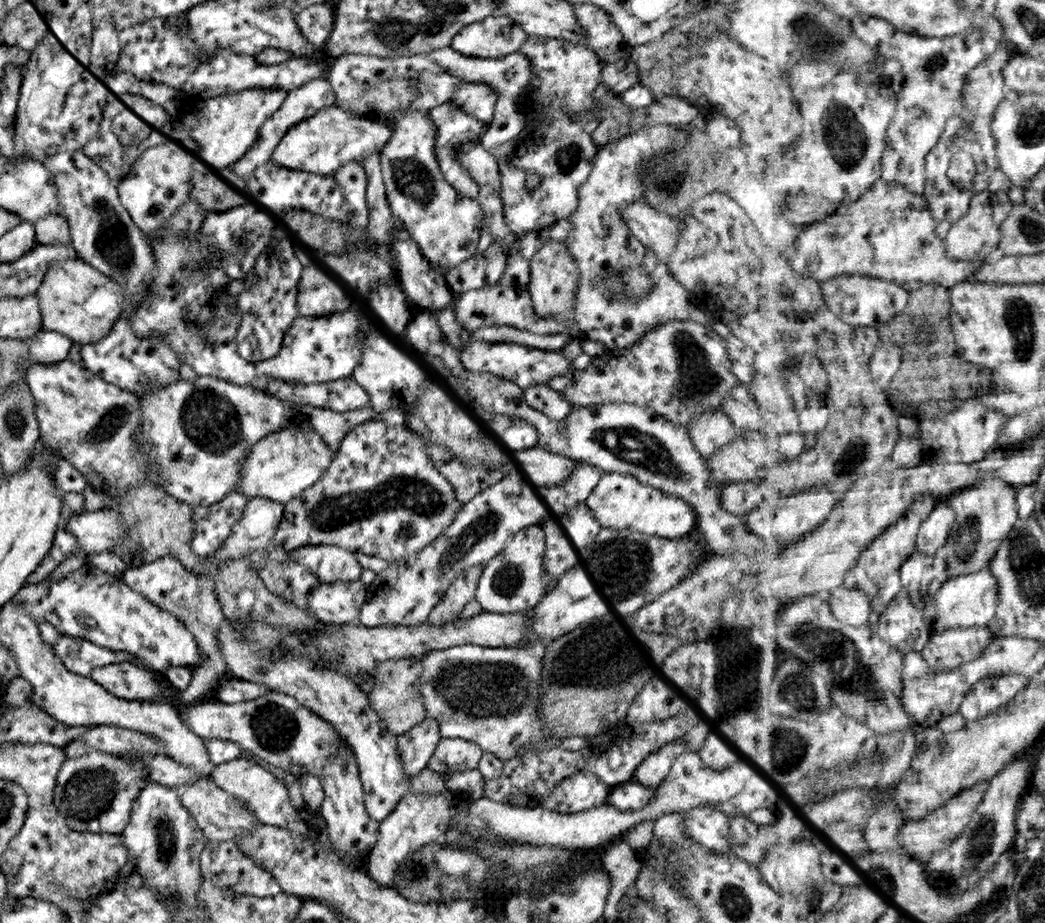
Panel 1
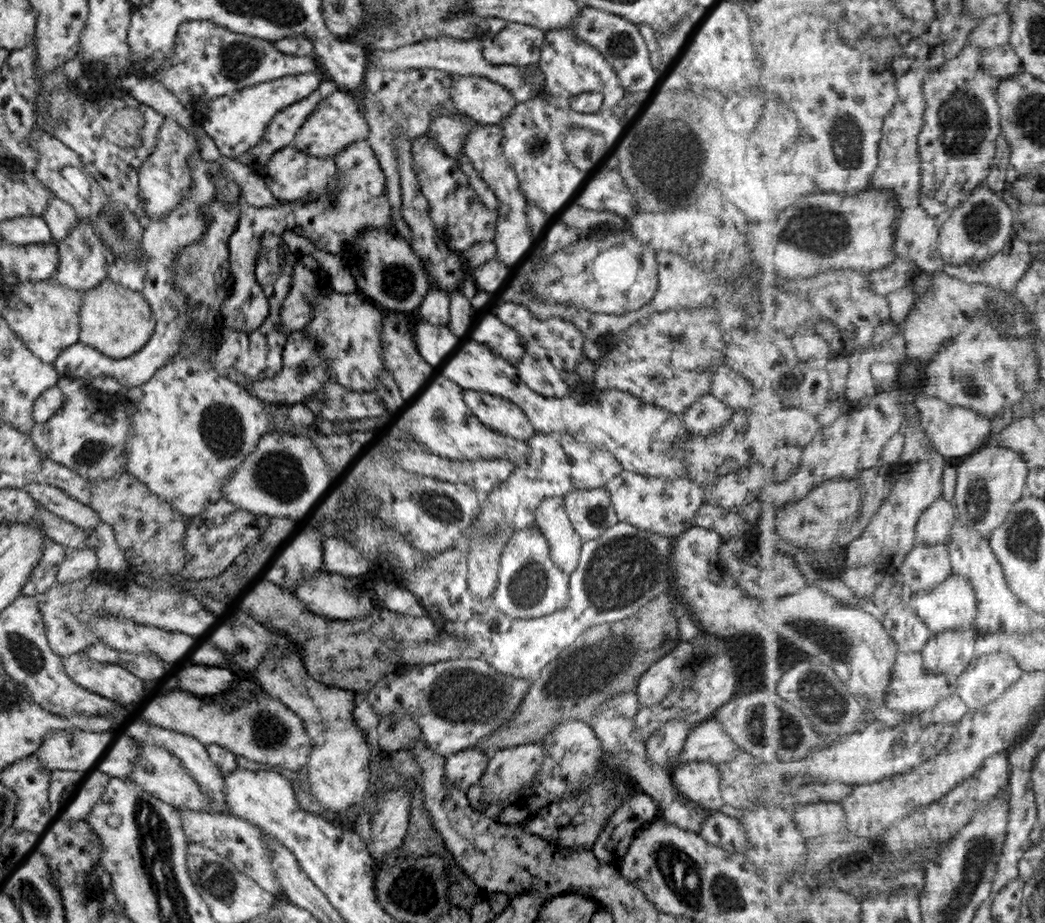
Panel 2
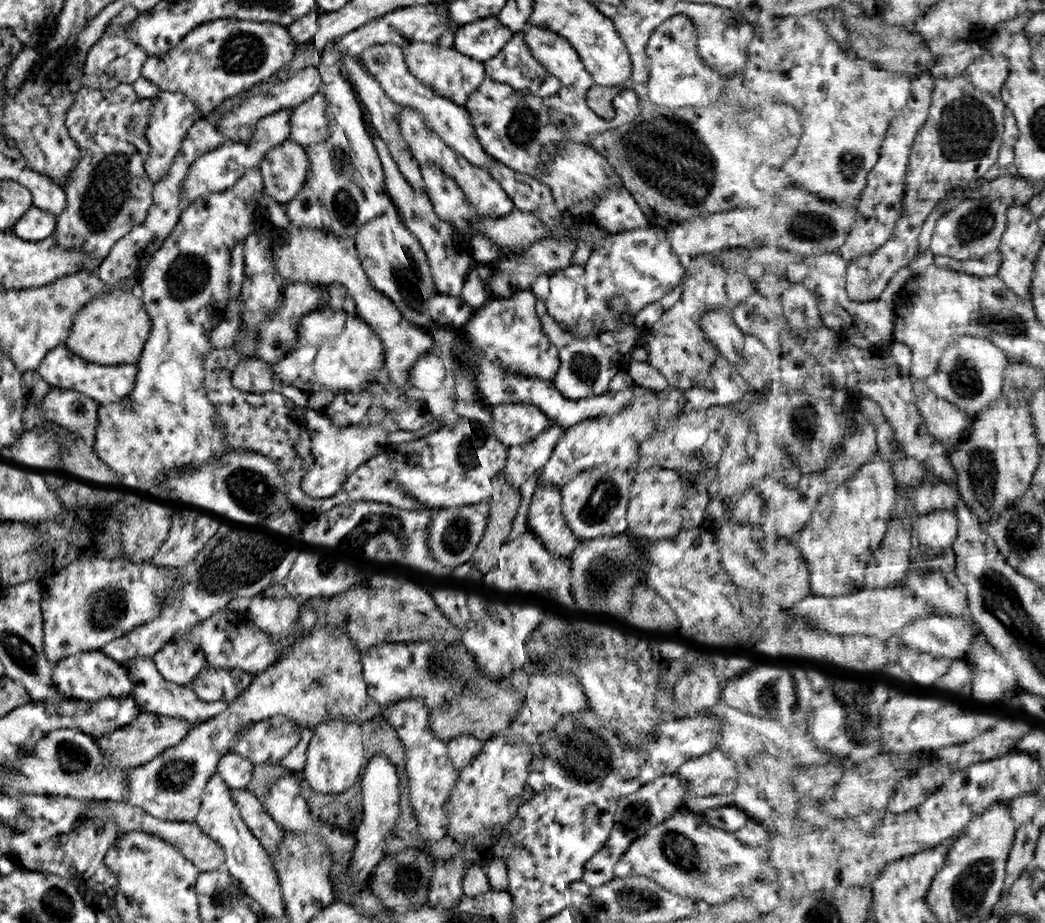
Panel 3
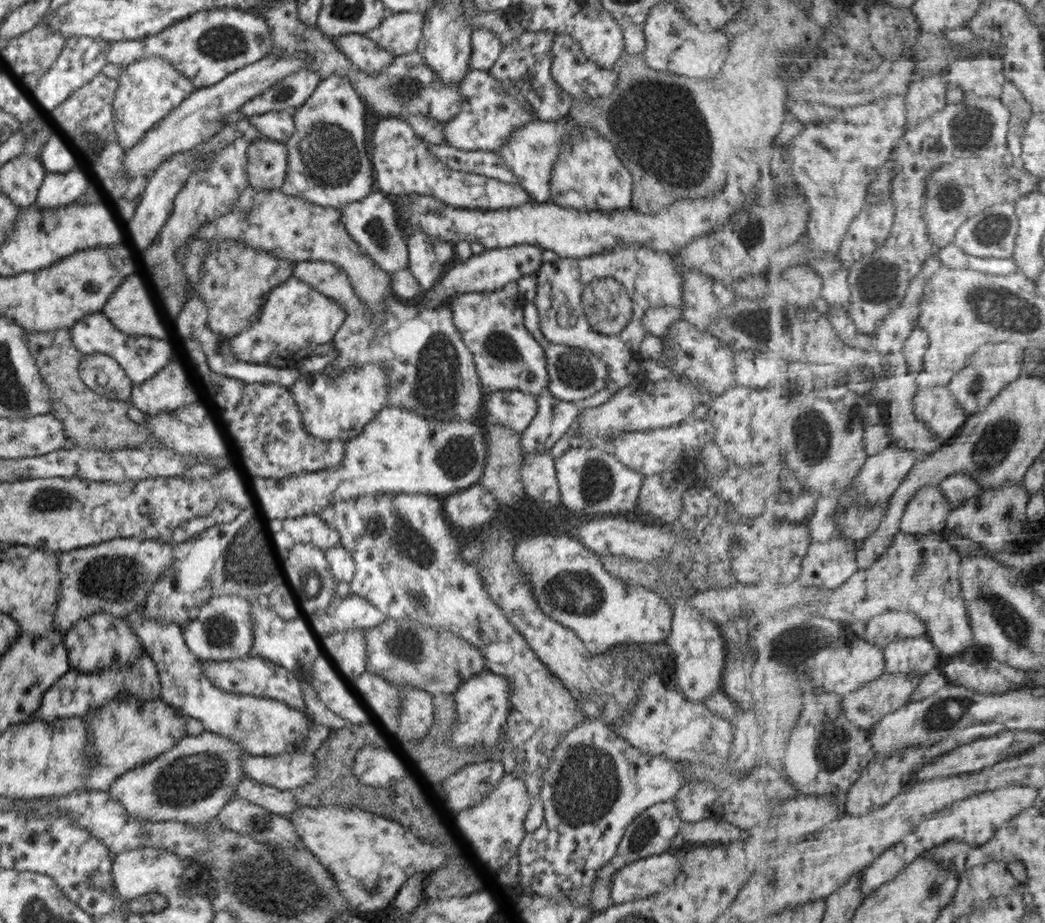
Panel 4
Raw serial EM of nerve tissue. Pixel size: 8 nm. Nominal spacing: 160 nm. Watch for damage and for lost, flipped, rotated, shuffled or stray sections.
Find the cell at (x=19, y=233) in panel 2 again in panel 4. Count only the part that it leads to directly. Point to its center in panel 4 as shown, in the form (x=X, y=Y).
(x=58, y=189)

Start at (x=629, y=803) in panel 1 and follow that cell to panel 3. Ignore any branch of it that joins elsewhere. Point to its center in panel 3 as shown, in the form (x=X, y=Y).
(x=637, y=812)

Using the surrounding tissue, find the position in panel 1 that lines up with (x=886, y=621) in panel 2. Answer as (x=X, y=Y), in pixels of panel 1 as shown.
(x=883, y=631)

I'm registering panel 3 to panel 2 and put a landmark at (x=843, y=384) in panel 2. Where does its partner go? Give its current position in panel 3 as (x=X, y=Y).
(x=842, y=370)

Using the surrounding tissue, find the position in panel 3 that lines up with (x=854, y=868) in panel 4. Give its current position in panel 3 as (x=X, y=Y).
(x=887, y=861)

